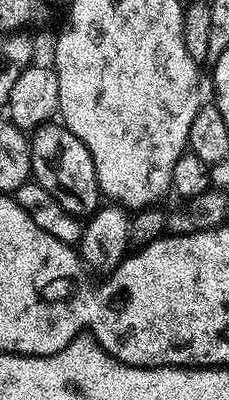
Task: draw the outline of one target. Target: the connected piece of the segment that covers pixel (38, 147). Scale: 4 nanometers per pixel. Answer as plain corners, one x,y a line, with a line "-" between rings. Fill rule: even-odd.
50,122
36,129
31,136
29,157
32,179
43,186
43,190
63,206
63,210
78,218
88,218
97,211
103,197
95,174
95,162
87,146
83,146
83,142
79,142
64,123

